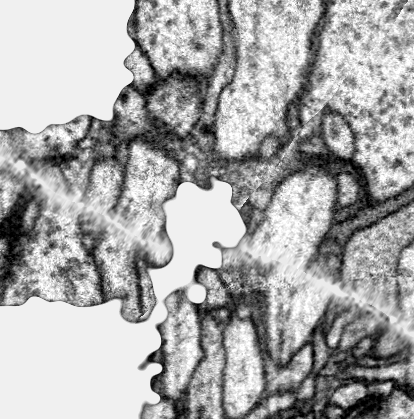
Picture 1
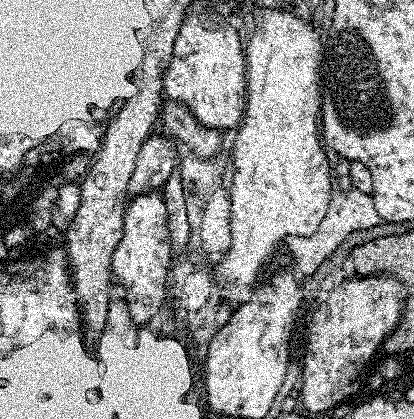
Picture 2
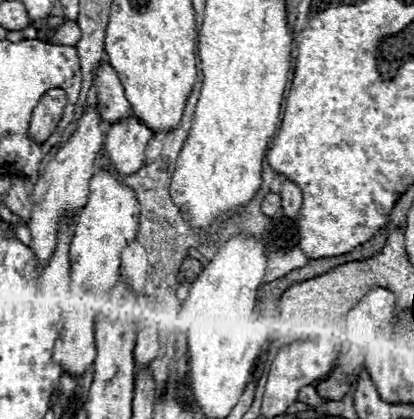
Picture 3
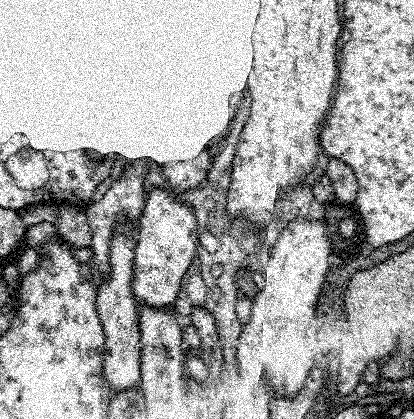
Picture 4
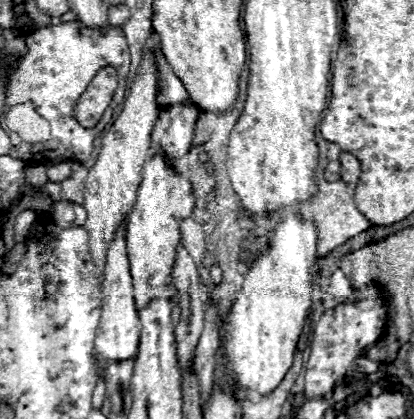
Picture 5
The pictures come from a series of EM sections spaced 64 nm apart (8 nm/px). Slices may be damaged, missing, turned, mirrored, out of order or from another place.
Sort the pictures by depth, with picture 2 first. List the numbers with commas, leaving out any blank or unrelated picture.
2, 5, 3, 4, 1

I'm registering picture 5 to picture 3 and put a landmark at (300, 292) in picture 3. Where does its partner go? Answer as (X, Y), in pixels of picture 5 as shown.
(360, 258)

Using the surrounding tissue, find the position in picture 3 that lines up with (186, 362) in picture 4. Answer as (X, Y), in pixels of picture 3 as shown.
(140, 335)

